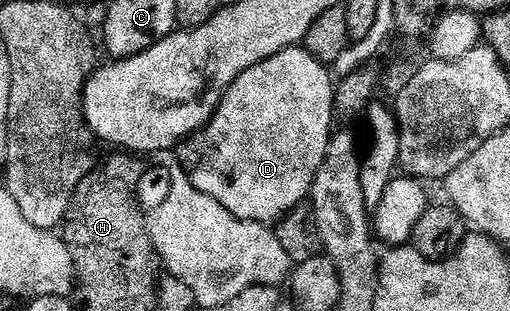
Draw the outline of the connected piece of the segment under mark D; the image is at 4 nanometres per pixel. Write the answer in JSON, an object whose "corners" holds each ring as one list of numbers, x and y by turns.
{"corners":[[303,46,287,48,262,62,258,62,258,66,250,66,250,70,241,74,224,92,219,106,216,107,216,113,212,115,208,125,179,145,178,159,180,165,184,167,184,173,190,178,190,182,198,190,202,190,202,194,210,194,210,198,222,202,222,206,226,206,226,210,230,210,230,214,243,220,256,220,259,224,271,225,273,222,283,220,289,212,297,211,303,205,300,203,303,200,305,203,309,199,315,176,323,164,323,159,326,158,328,144,334,135,334,127,332,128,332,120,334,121,334,76,332,80,332,76,328,72,331,71,326,65,321,60,315,60]]}

